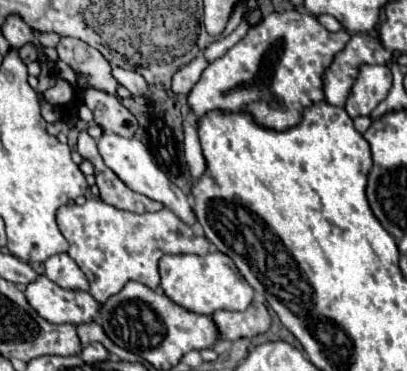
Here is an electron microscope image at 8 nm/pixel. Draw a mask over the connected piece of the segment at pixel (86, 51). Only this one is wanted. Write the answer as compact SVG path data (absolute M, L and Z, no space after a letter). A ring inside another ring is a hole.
M60 39L56 49L60 61L70 65L74 73L82 75L88 81L88 87L110 95L118 95L116 91L120 83L112 75L112 65L98 49L86 45L80 39Z

